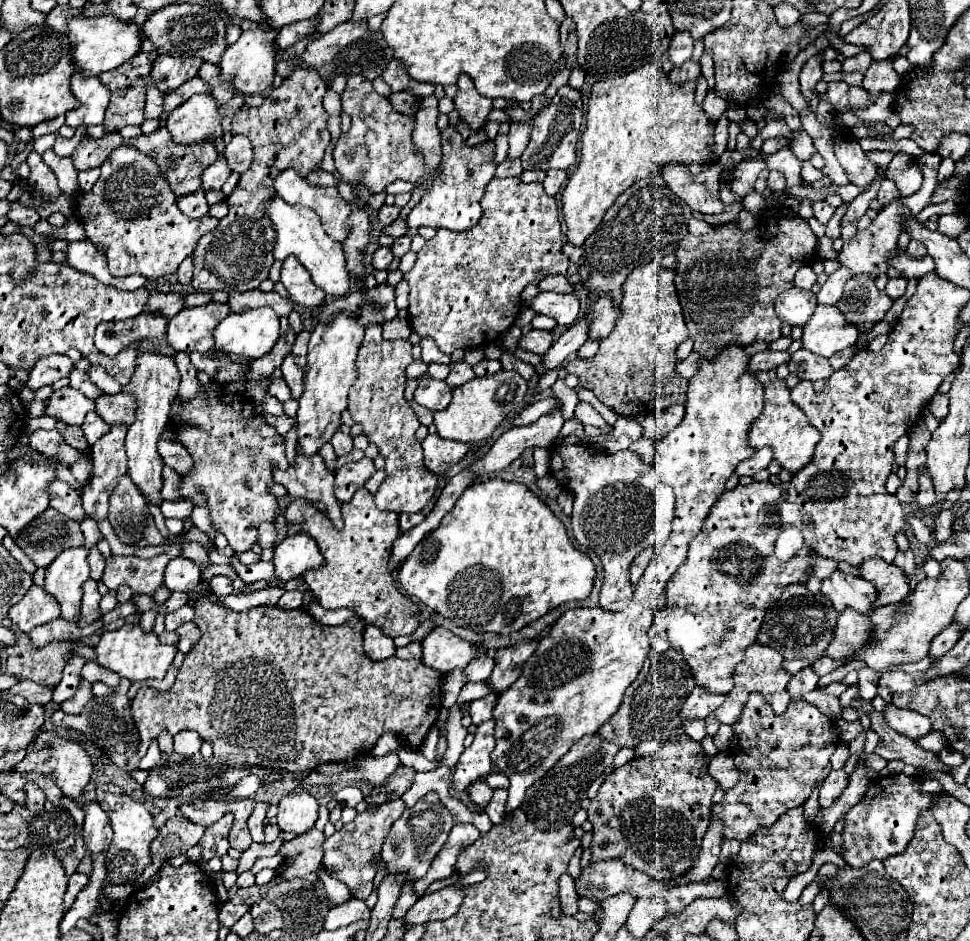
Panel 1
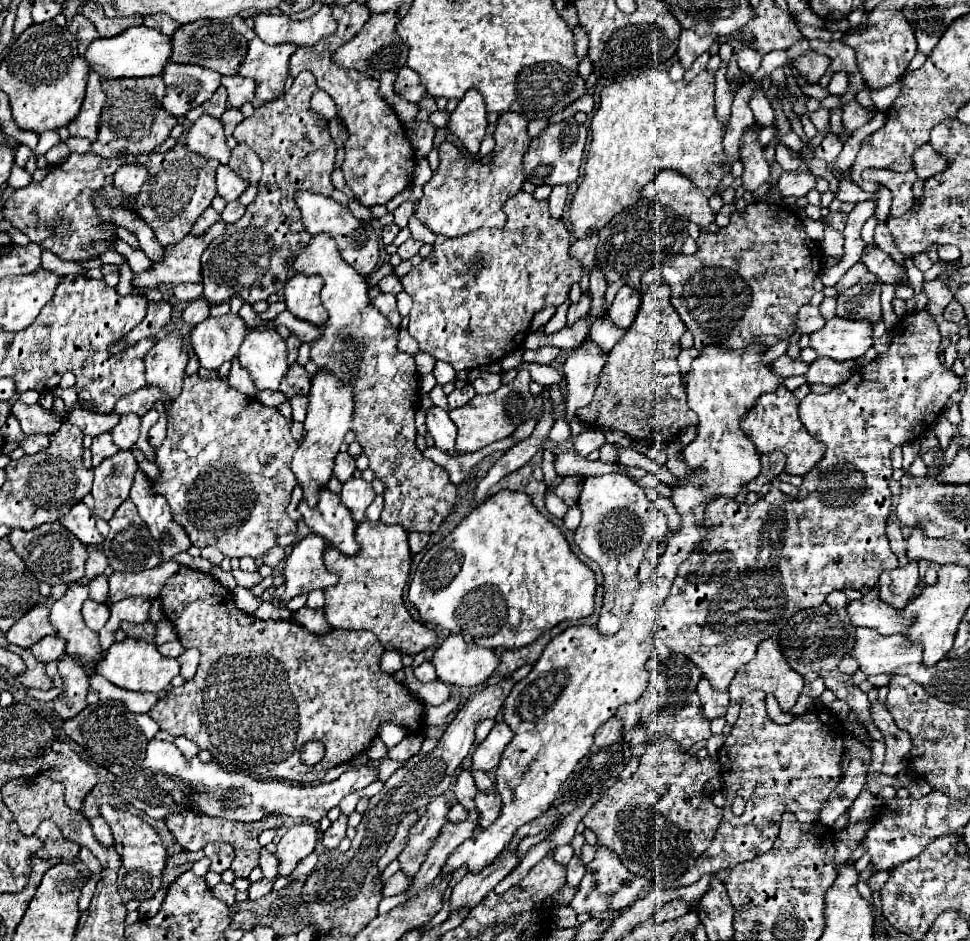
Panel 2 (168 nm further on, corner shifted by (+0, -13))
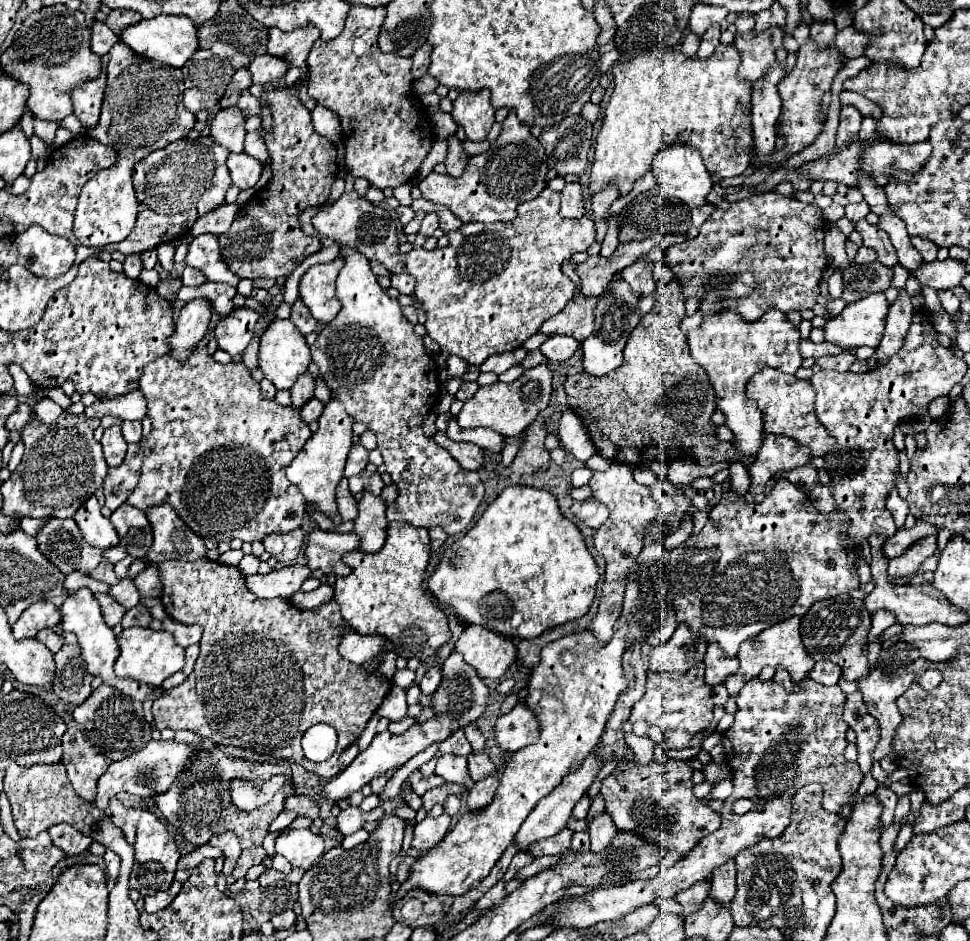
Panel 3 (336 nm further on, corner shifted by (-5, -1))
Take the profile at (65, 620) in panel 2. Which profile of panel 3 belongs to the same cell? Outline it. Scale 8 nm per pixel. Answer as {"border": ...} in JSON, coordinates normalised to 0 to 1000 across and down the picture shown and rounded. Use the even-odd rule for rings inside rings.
{"border":[[[82,625],[82,627],[72,629],[72,631],[68,633],[68,638],[66,638],[62,650],[64,650],[64,661],[62,661],[62,665],[64,665],[66,672],[78,674],[80,684],[82,684],[82,689],[85,689],[85,699],[89,701],[89,708],[91,708],[91,714],[97,716],[97,718],[103,718],[111,729],[124,733],[126,738],[132,738],[132,740],[136,740],[136,742],[140,742],[140,744],[146,746],[146,744],[151,742],[151,738],[155,735],[155,729],[148,727],[148,731],[146,731],[142,725],[138,725],[138,723],[134,723],[134,721],[122,721],[122,718],[118,716],[118,712],[115,712],[115,708],[118,708],[118,704],[120,704],[120,699],[122,699],[124,689],[122,689],[122,682],[120,682],[118,672],[115,672],[115,670],[109,665],[109,661],[105,659],[105,650],[103,650],[103,644],[101,644],[97,631],[95,631],[91,625]]]}

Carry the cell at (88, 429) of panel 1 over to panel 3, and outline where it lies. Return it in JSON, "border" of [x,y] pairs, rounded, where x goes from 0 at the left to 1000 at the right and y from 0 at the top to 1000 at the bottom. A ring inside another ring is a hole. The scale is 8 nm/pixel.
{"border":[[[113,453],[107,457],[107,463],[103,468],[105,476],[107,476],[107,487],[111,491],[111,495],[122,495],[128,489],[130,482],[130,468],[124,459],[124,453]]]}

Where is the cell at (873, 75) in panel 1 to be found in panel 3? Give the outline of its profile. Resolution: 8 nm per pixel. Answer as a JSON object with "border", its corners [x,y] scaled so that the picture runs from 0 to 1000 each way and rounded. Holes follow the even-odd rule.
{"border":[[[868,113],[868,117],[866,117],[866,134],[864,134],[864,142],[862,142],[864,155],[876,153],[876,149],[887,138],[887,130],[889,130],[889,121],[887,121],[887,117],[882,113]]]}

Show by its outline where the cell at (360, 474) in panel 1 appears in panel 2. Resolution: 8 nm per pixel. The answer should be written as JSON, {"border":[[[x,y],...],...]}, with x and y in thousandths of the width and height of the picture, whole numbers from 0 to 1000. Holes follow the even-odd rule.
{"border":[[[362,508],[360,512],[354,514],[352,533],[364,544],[364,550],[368,555],[376,553],[376,542],[385,533],[385,529],[387,529],[387,523],[382,514],[376,512],[374,508]]]}

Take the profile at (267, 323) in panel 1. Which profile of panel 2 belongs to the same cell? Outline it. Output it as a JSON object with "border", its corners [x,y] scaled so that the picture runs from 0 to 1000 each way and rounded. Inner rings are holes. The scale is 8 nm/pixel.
{"border":[[[261,349],[246,370],[246,385],[259,397],[265,414],[288,414],[288,408],[298,393],[296,363],[284,353],[284,349]]]}

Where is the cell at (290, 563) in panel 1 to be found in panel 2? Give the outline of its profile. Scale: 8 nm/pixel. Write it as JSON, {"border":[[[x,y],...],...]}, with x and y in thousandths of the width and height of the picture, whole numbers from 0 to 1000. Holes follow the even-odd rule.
{"border":[[[319,567],[312,572],[294,595],[294,631],[292,640],[298,640],[306,631],[319,631],[325,625],[345,623],[349,614],[341,610],[333,599],[333,589],[337,584],[335,572]]]}

